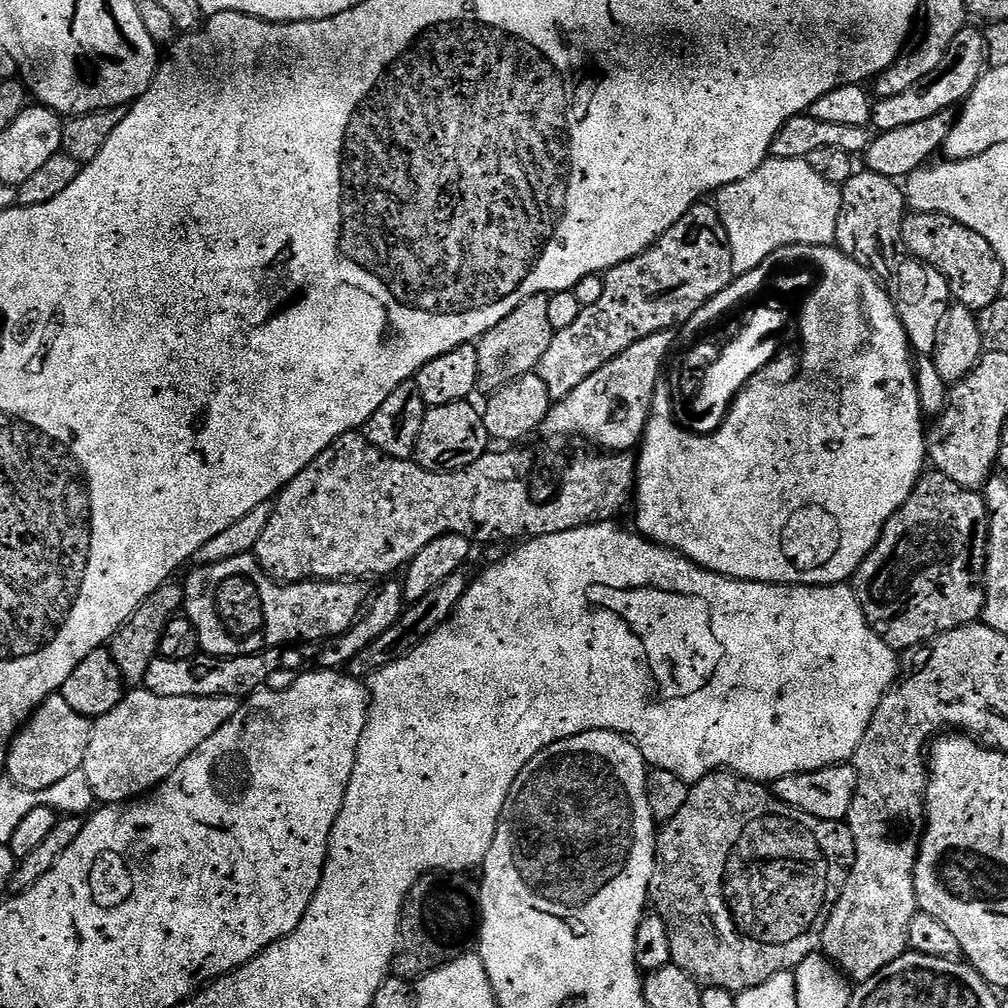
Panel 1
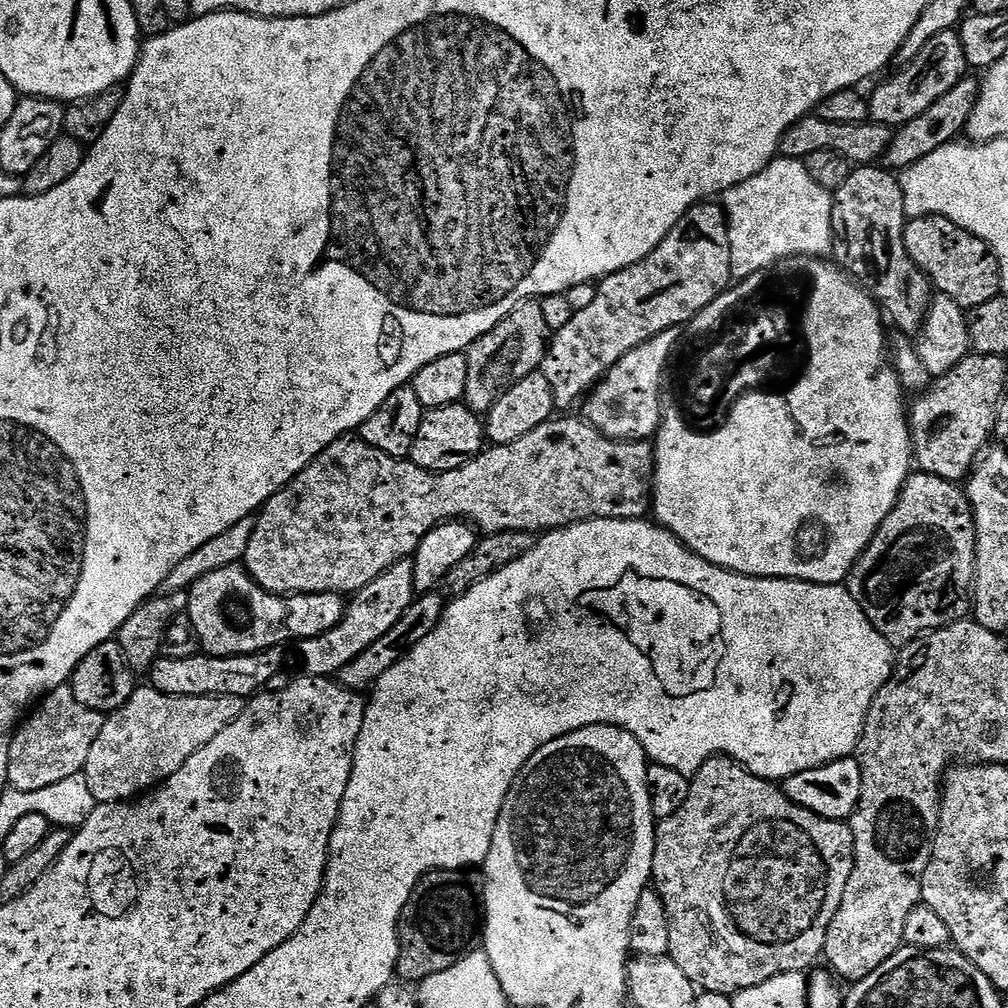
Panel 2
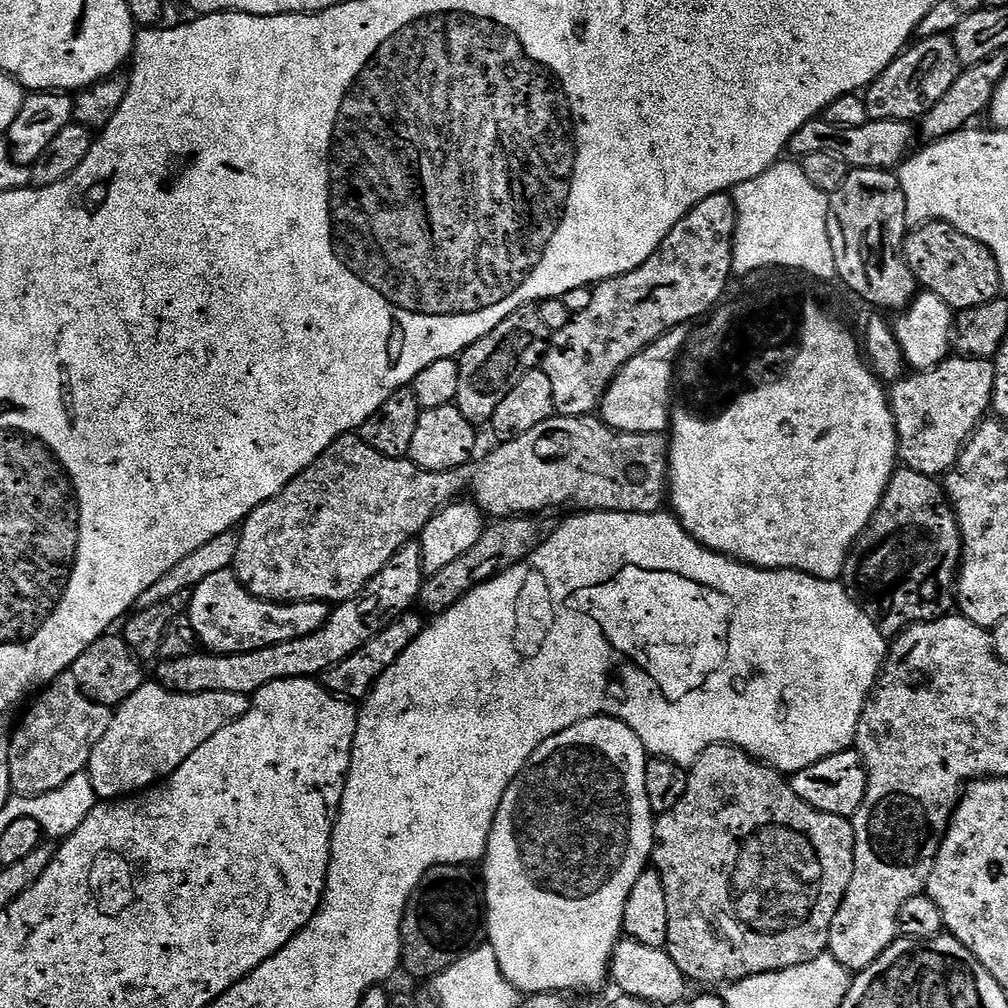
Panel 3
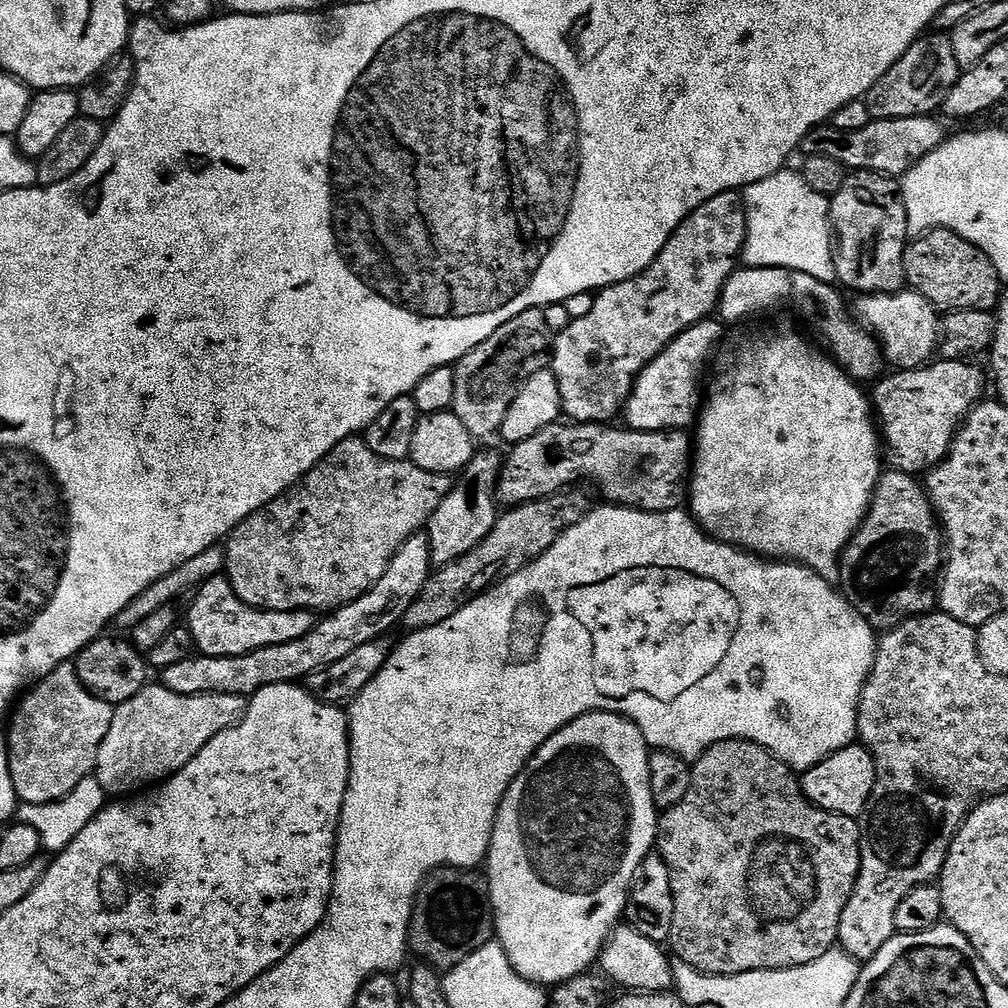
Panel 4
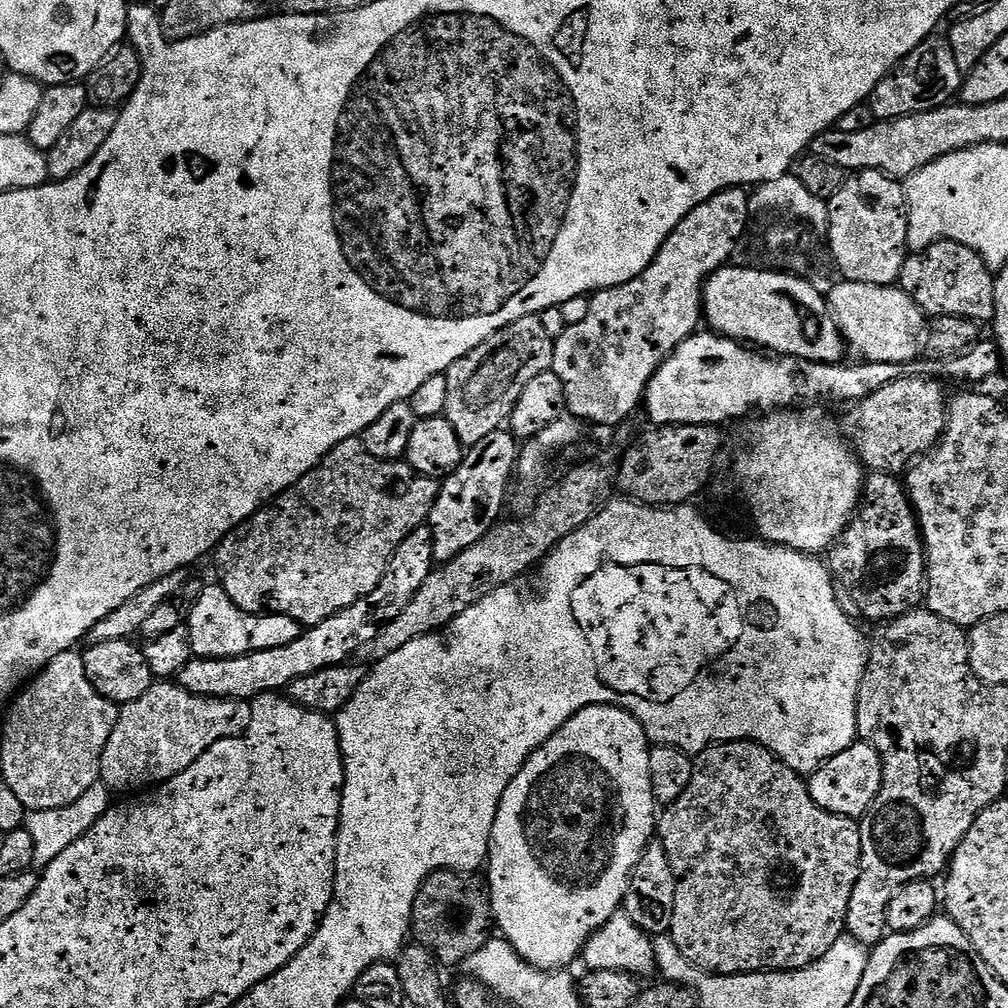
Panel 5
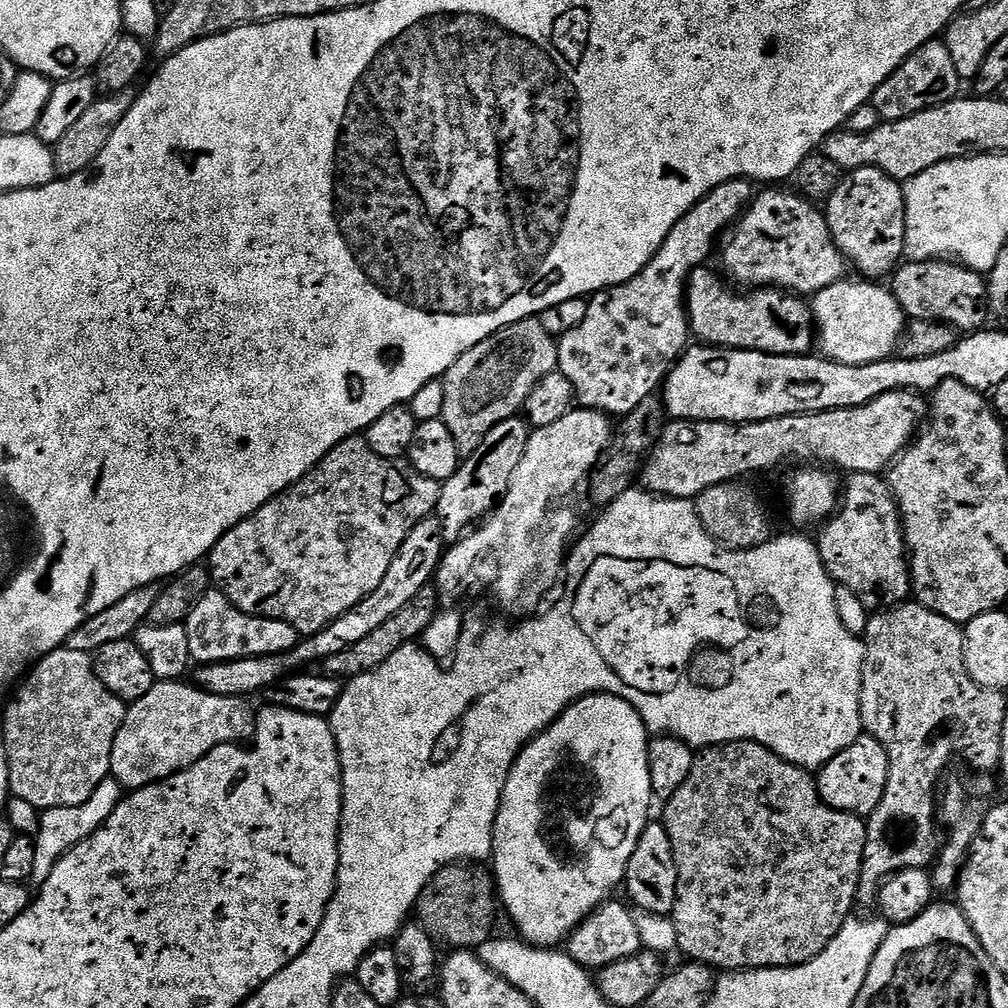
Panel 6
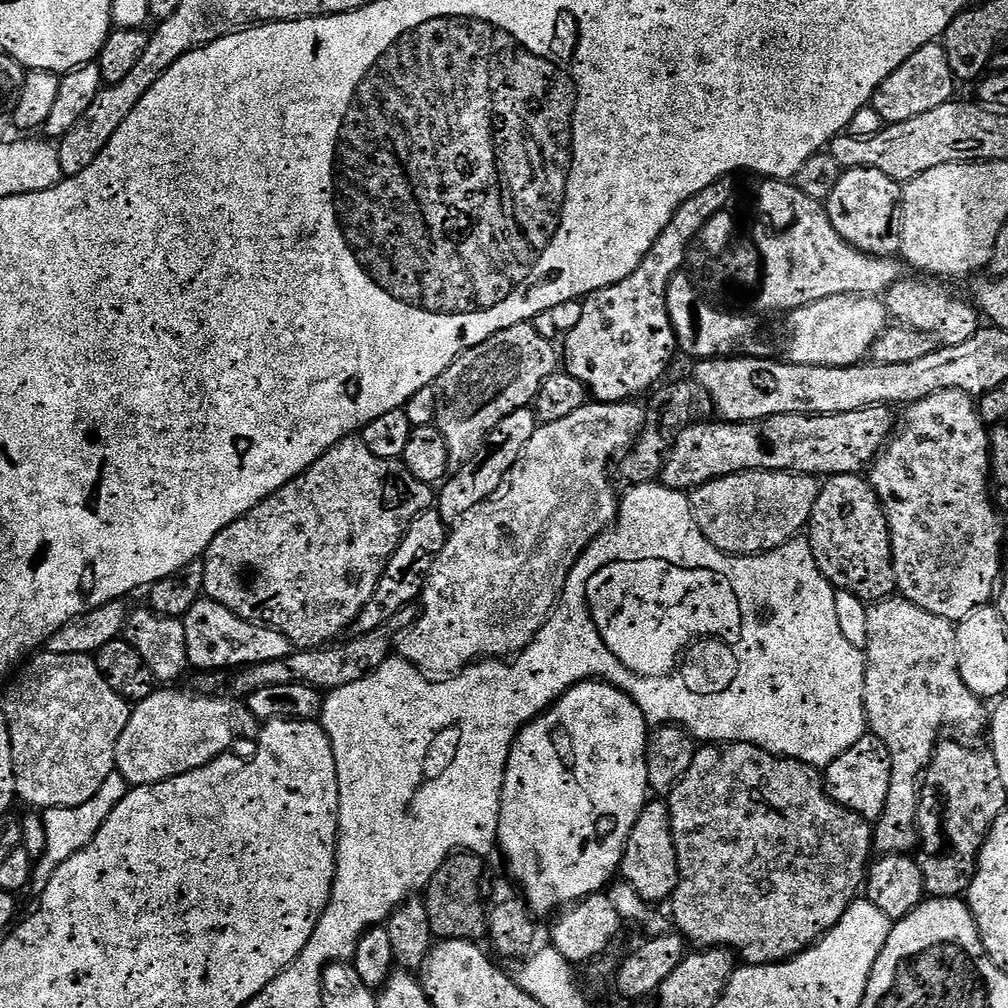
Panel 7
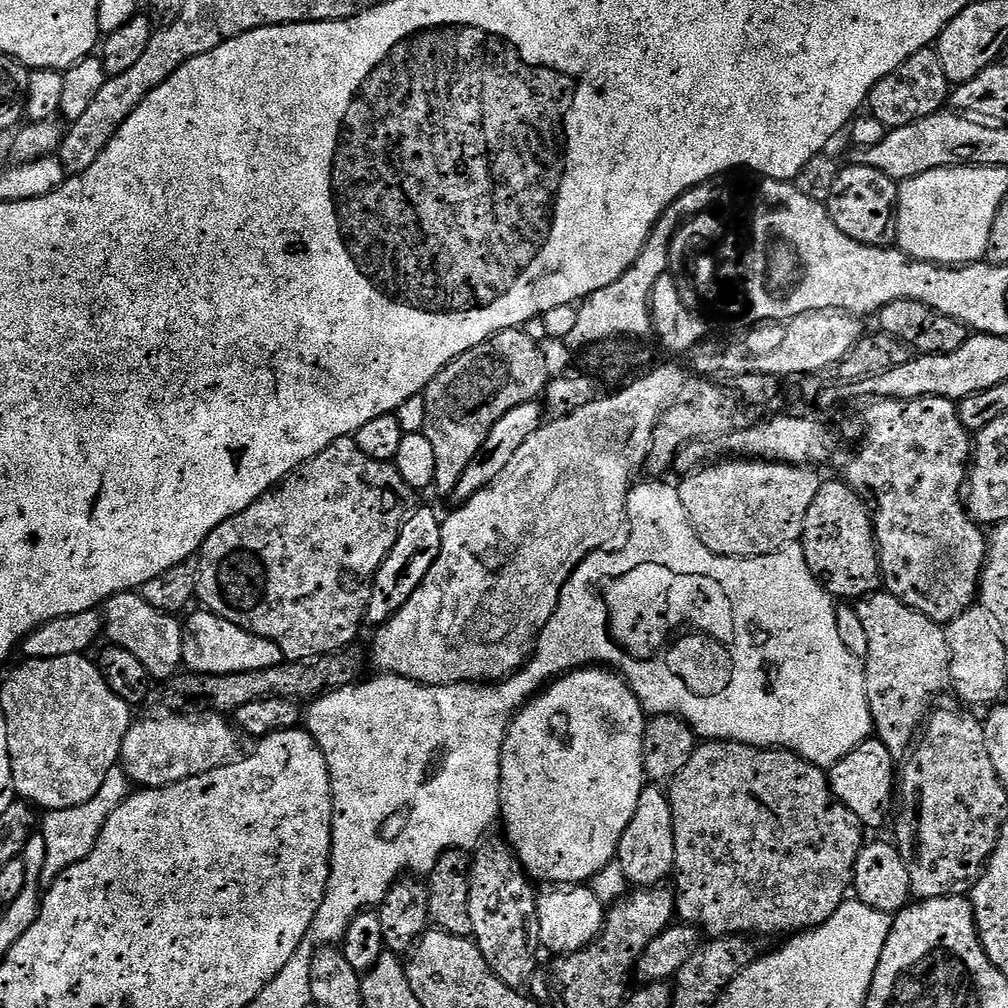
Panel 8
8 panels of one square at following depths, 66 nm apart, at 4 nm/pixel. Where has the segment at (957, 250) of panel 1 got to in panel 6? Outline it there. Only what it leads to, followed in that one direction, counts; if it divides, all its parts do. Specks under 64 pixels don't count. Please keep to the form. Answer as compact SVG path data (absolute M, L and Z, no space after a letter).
M908 260L891 277L890 290L896 296L905 317L912 320L936 320L964 334L983 329L988 285L981 273L955 260Z

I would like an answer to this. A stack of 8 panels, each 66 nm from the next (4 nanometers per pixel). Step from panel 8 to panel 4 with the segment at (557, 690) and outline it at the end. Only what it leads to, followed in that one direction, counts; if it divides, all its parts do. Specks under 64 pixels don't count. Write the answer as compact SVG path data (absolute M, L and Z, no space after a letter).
M588 712L558 730L528 760L528 765L514 778L512 785L500 799L500 809L492 823L492 841L486 857L486 891L494 917L494 932L504 953L510 958L519 976L541 986L555 986L575 976L583 976L588 968L597 963L604 941L613 928L621 923L624 907L628 905L628 890L632 887L634 874L642 866L646 857L653 855L658 827L658 809L652 801L650 790L650 766L648 758L650 745L636 725L616 712Z

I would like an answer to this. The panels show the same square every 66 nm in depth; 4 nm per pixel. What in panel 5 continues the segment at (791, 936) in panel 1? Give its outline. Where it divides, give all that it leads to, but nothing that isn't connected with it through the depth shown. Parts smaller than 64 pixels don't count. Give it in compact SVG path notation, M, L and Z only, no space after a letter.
M730 740L722 744L711 744L709 748L704 749L692 760L692 773L690 774L690 782L686 786L686 790L682 790L682 794L673 803L667 805L659 813L658 816L658 843L666 850L666 858L672 867L672 873L676 879L676 893L674 894L674 914L672 915L672 923L670 935L674 946L680 951L681 961L688 960L693 969L699 970L704 974L714 976L740 976L744 972L796 972L800 968L808 968L816 960L821 960L826 954L826 950L830 950L845 935L846 925L844 919L848 913L850 904L850 894L856 880L860 876L860 826L853 817L839 816L838 814L830 814L826 810L822 810L808 793L808 785L805 777L801 773L794 771L793 768L786 767L783 762L776 756L772 755L769 748L763 748L757 744L755 740Z

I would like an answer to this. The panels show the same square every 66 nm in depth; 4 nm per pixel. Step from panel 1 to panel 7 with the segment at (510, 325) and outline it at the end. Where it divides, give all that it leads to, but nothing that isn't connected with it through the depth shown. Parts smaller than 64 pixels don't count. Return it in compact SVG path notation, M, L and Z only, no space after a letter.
M532 322L515 324L506 330L498 330L486 342L482 342L473 348L467 348L459 358L453 362L438 377L434 385L436 390L436 418L434 426L446 438L446 450L448 451L448 467L455 470L470 462L478 450L486 442L490 430L514 414L514 410L522 410L529 407L535 401L538 390L542 390L542 382L550 378L550 374L558 371L558 348L551 339L544 337L535 329Z

